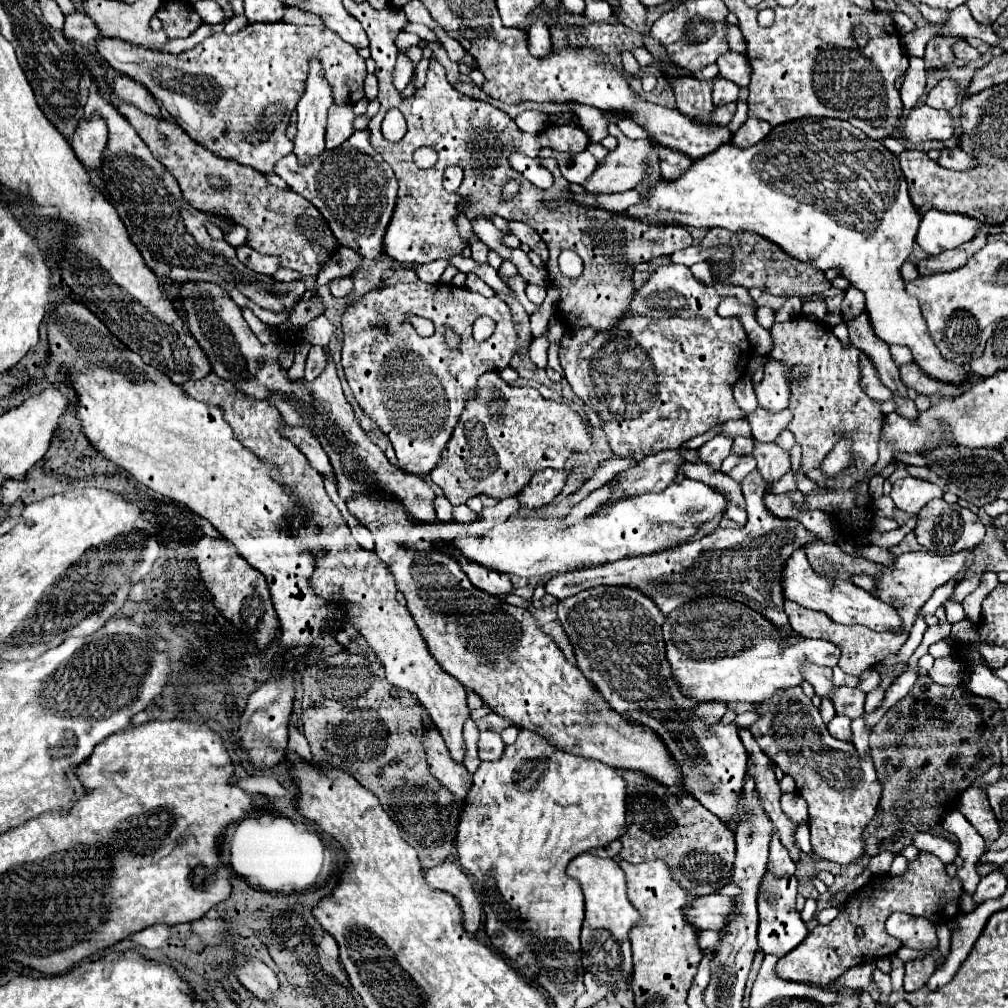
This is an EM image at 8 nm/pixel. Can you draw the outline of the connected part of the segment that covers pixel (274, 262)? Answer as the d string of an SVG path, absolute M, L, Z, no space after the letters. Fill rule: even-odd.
M244 245L236 249L238 259L244 261L244 265L248 265L252 271L262 273L262 275L274 275L280 269L280 257L274 255L262 255L258 251L254 251L252 247Z

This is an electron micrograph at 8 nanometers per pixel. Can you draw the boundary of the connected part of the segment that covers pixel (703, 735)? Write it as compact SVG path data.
M600 585L558 603L558 619L570 637L576 665L588 677L612 709L640 721L660 733L672 755L684 769L684 785L704 807L724 823L736 813L736 797L742 793L746 777L746 749L734 723L704 723L696 717L698 701L684 695L672 675L666 657L662 623L666 615L640 589L628 585Z

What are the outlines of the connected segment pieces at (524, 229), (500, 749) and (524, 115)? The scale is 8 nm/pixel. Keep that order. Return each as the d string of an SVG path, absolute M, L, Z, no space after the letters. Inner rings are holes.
M514 221L514 223L510 223L510 233L512 233L512 235L516 235L522 243L526 243L526 245L528 245L534 253L538 253L544 261L548 259L548 247L544 245L542 237L540 237L532 227L528 227L528 225L524 225L524 223Z
M480 731L480 739L478 739L478 757L480 761L498 761L504 755L504 741L500 737L500 733L492 733L492 731Z
M522 111L514 121L522 131L536 133L548 125L548 115L542 111Z

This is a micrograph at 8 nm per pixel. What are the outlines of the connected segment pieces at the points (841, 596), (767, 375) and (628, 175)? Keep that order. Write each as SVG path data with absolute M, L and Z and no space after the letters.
M804 548L792 553L792 557L788 559L788 569L784 569L784 595L786 595L786 599L796 601L802 607L818 609L818 611L826 613L832 621L842 623L842 625L860 623L860 625L866 625L876 631L892 631L892 633L898 633L902 629L902 617L888 603L876 599L874 595L856 587L850 581L828 581L828 579L816 575L808 563Z
M766 359L762 383L754 385L760 407L772 413L786 409L790 401L790 383L784 365L786 365L784 361Z
M616 123L608 125L608 133L618 139L618 147L584 183L590 193L622 193L634 189L648 169L648 153L654 149L650 139L628 139Z

